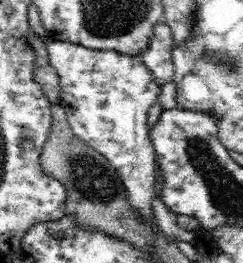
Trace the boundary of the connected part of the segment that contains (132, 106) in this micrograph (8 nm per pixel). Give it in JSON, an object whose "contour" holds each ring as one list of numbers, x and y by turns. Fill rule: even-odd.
{"contour":[[43,39,48,53,48,63,55,68,59,76,60,97,58,102,66,108,65,113,72,133,82,139,89,147,104,155,121,178,122,185,127,190,127,200,133,206,133,212,145,216,147,222,155,222,152,214,151,200,155,191,154,173,157,165,155,148,151,141,148,124,148,114,158,99,160,87,149,67,143,63,140,56,131,56,117,50,101,50,83,47,77,44]]}

